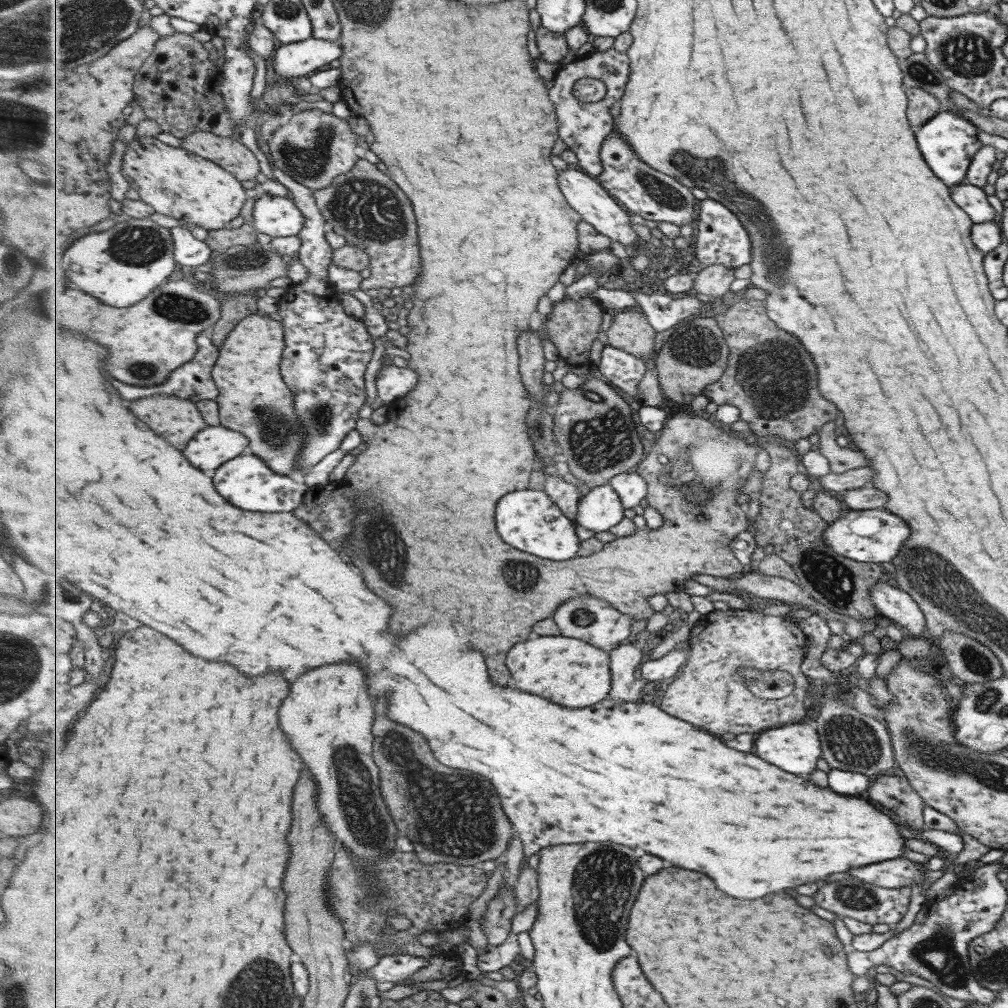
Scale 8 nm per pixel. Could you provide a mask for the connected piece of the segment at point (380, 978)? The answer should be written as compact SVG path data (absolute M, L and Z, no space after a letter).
M413 954L385 955L375 967L367 969L367 974L377 982L396 982L415 974L417 970L427 965L428 958Z

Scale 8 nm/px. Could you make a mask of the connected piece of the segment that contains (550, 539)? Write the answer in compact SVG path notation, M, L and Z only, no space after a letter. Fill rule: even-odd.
M525 489L513 492L505 496L497 508L497 526L501 528L503 540L513 548L545 560L566 561L582 554L582 541L577 536L576 525L546 490Z

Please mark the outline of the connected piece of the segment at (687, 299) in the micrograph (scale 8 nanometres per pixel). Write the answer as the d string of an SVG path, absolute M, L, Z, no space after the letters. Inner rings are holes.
M633 286L627 287L627 290L635 296L637 309L648 317L649 322L658 331L669 330L689 316L711 310L711 305L706 302L706 298L695 292L673 297L667 295L667 292L644 294L637 292L637 288Z

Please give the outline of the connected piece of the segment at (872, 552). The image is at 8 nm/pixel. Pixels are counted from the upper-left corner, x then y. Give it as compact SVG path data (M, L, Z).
M885 509L843 510L840 518L830 523L824 531L823 541L831 551L843 557L866 563L881 564L891 562L899 548L909 538L909 528L897 515Z

